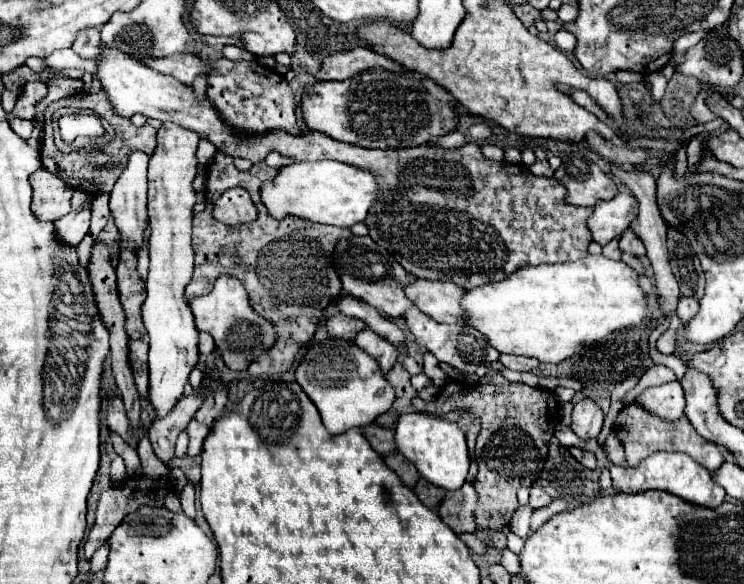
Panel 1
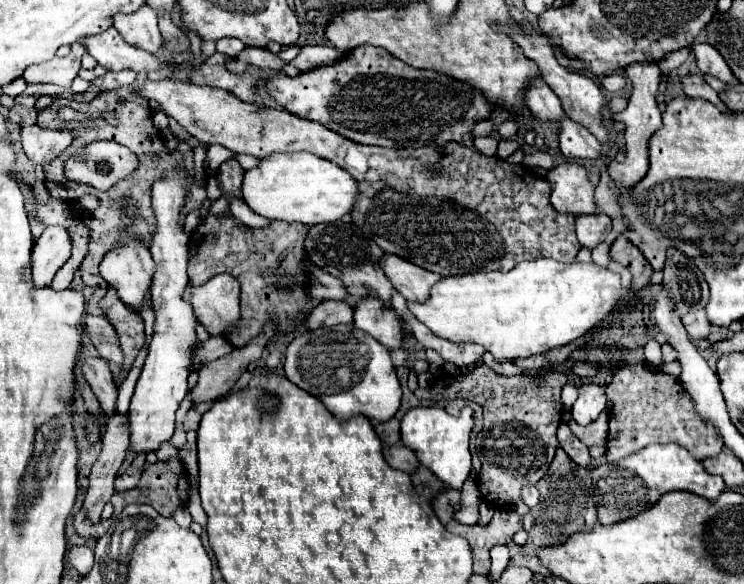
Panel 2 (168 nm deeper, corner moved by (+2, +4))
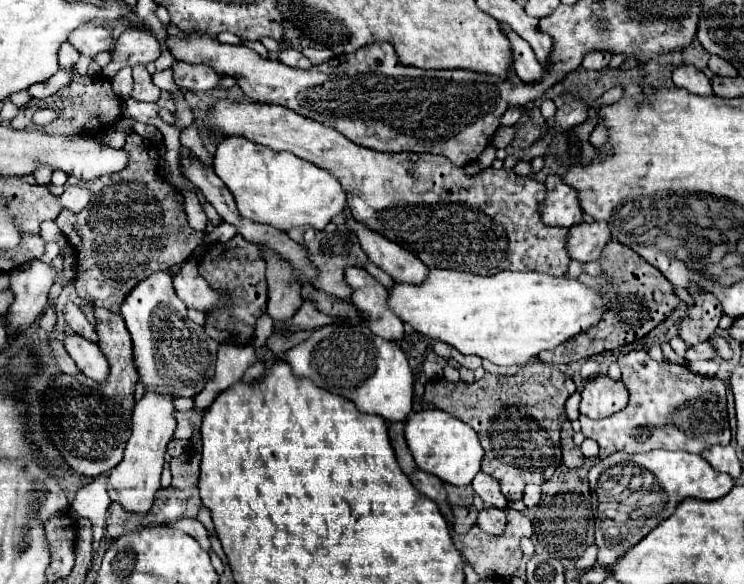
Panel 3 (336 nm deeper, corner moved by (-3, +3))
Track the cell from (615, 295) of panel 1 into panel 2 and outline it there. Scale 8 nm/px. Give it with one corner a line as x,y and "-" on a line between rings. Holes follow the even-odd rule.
536,259
522,261
508,273
488,271
462,277
444,277
432,287
428,301
408,301
408,309
434,335
452,343
472,341
490,351
498,363
506,363
520,357
546,353
554,347
568,345
578,337
584,337
590,329
596,327
596,323
612,315
622,295
624,291
620,285
620,275
604,267
598,267
594,263
558,263
554,259

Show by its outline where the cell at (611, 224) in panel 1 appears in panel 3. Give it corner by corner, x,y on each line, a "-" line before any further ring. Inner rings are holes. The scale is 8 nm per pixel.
601,220
601,222
581,222
573,228
569,228
569,256
573,260
581,260
581,262
593,262
601,256
601,250
605,248
607,242
613,240
611,230
609,230
609,222

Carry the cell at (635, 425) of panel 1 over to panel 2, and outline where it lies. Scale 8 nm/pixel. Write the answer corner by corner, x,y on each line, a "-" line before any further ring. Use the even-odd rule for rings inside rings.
644,363
628,365
614,373
614,381
608,385
608,395
612,399
606,443
608,461
614,463
624,459
648,443
678,443
700,461
722,451
724,441
720,441
720,433
696,413
692,397
684,393
684,387
678,381
678,377
662,373
660,369
648,369

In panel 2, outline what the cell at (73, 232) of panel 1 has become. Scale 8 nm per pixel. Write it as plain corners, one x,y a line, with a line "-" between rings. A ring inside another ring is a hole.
48,227
32,249
32,281
38,287
50,285
56,271
68,261
72,239
62,227

